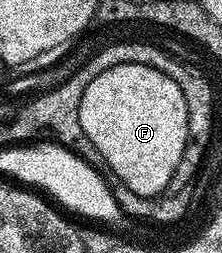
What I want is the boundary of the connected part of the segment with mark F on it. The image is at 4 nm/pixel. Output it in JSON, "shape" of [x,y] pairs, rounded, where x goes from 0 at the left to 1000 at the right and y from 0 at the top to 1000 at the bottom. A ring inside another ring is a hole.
{"shape":[[[541,253],[500,277],[464,277],[464,292],[446,292],[446,308],[428,308],[428,324],[410,324],[410,340],[392,340],[392,356],[374,356],[369,411],[356,419],[356,482],[374,530],[392,530],[392,545],[410,545],[410,561],[428,561],[428,593],[446,593],[446,609],[464,609],[464,625],[482,625],[482,656],[500,656],[500,672],[626,775],[712,779],[725,771],[757,723],[770,719],[811,628],[829,621],[833,569],[847,561],[842,415],[820,360],[752,292],[640,253]]]}

